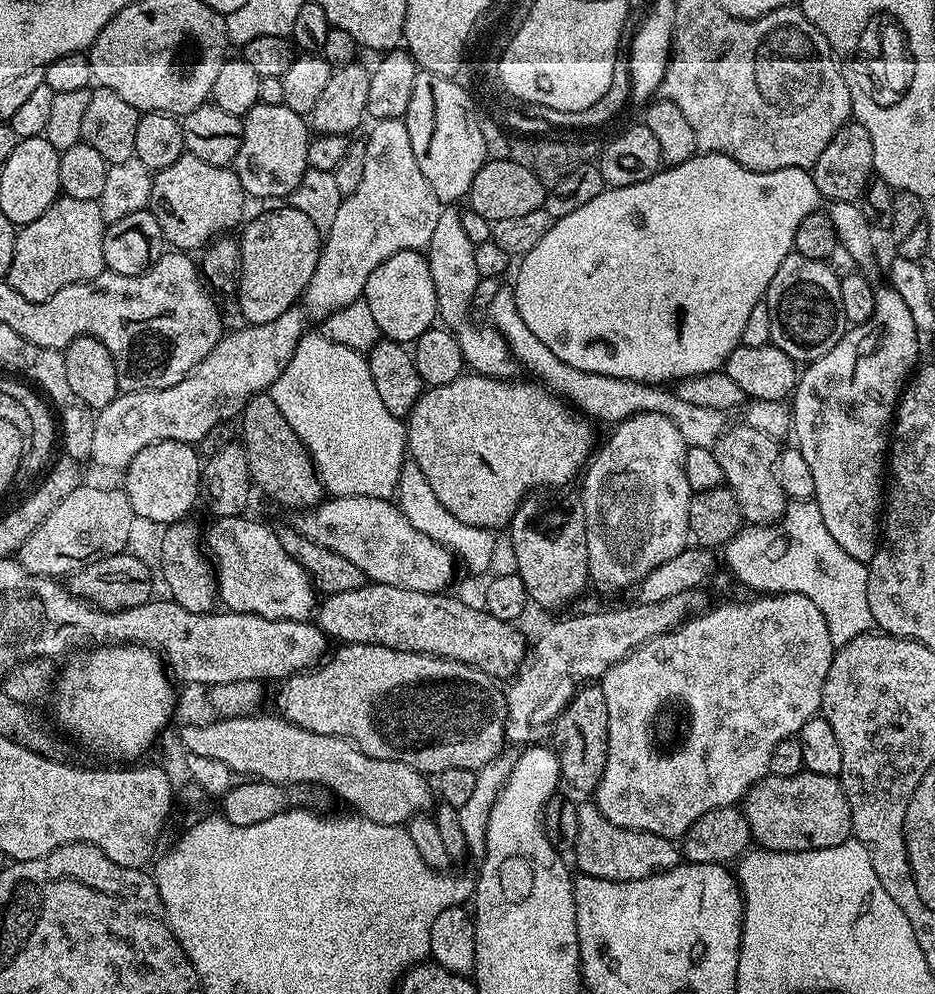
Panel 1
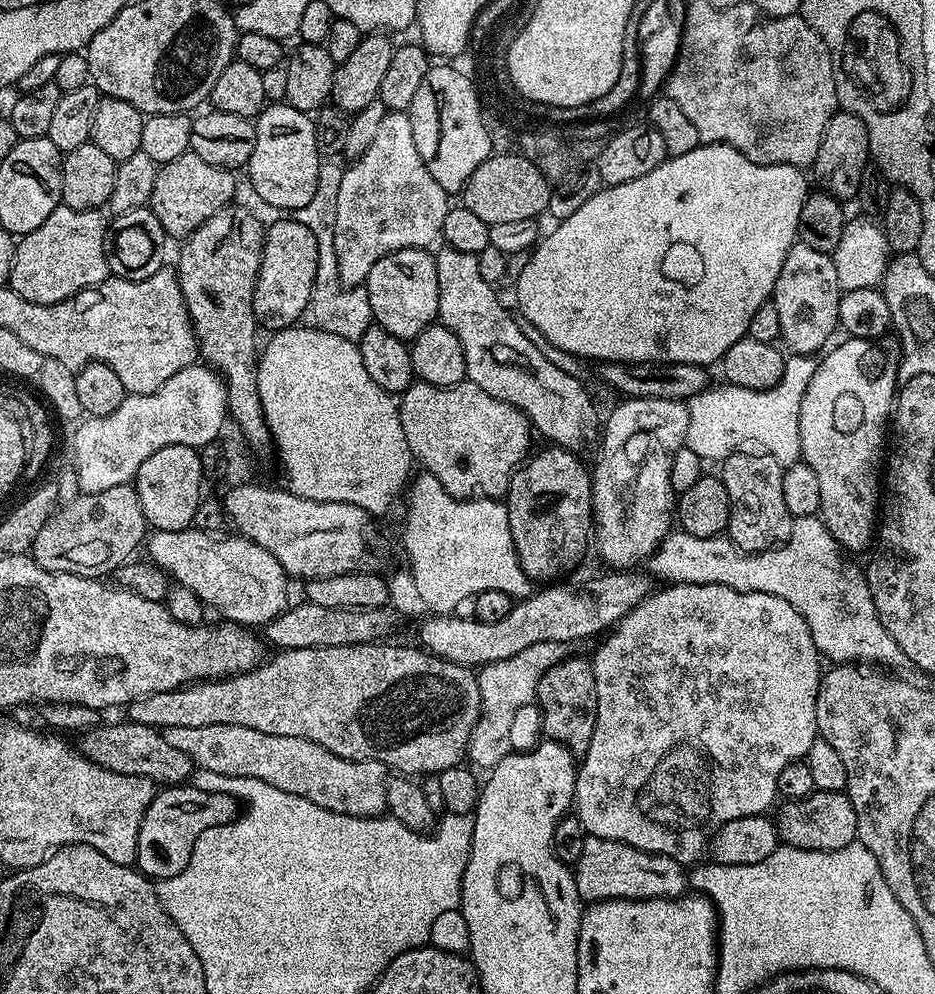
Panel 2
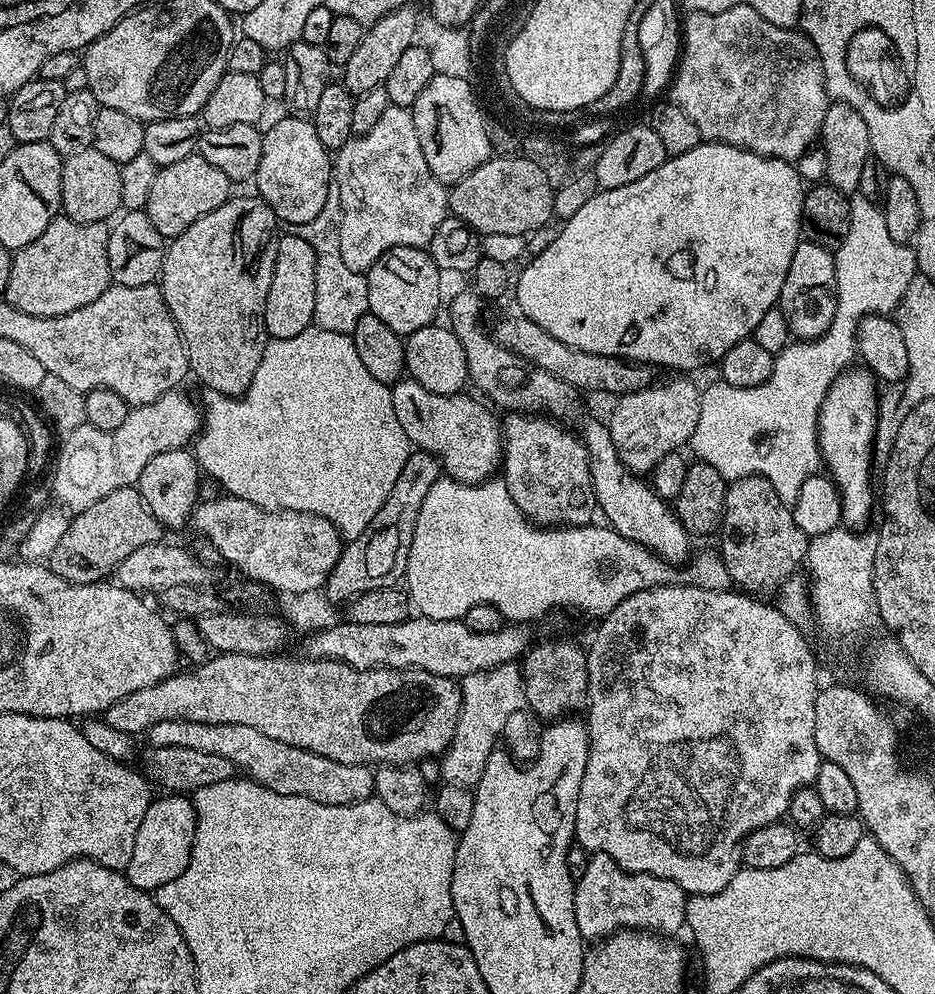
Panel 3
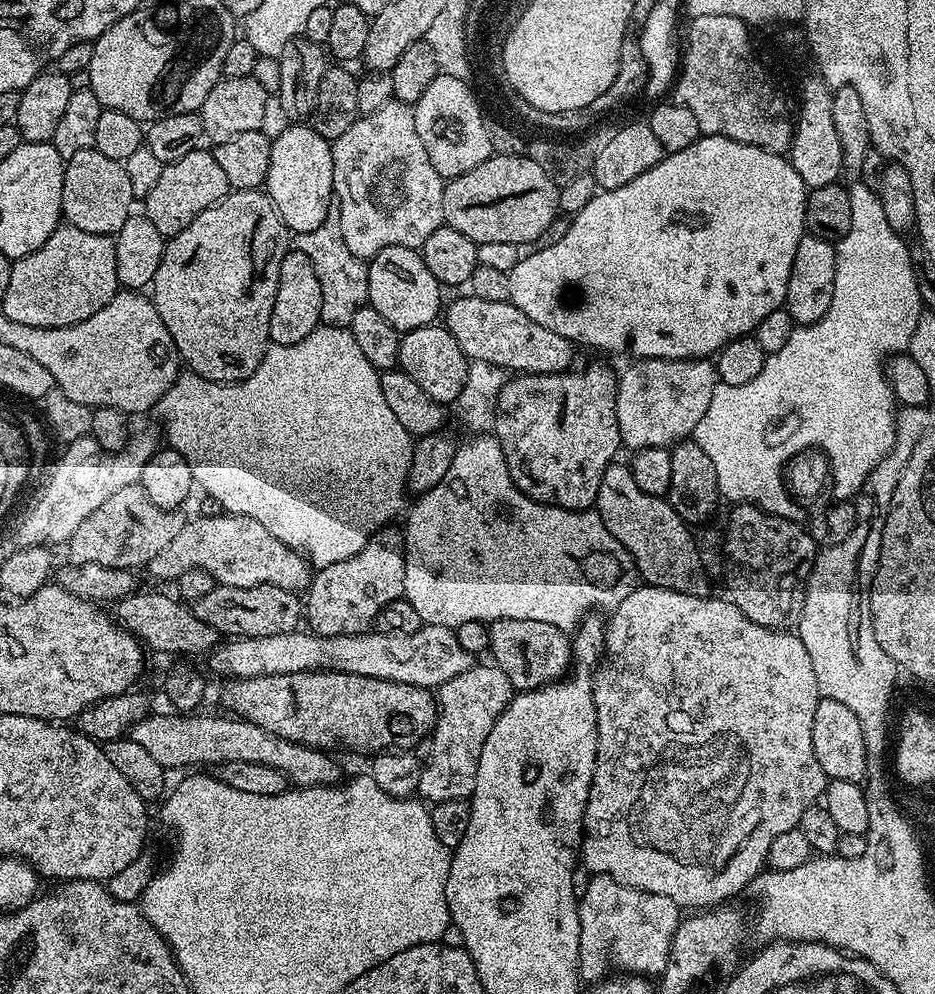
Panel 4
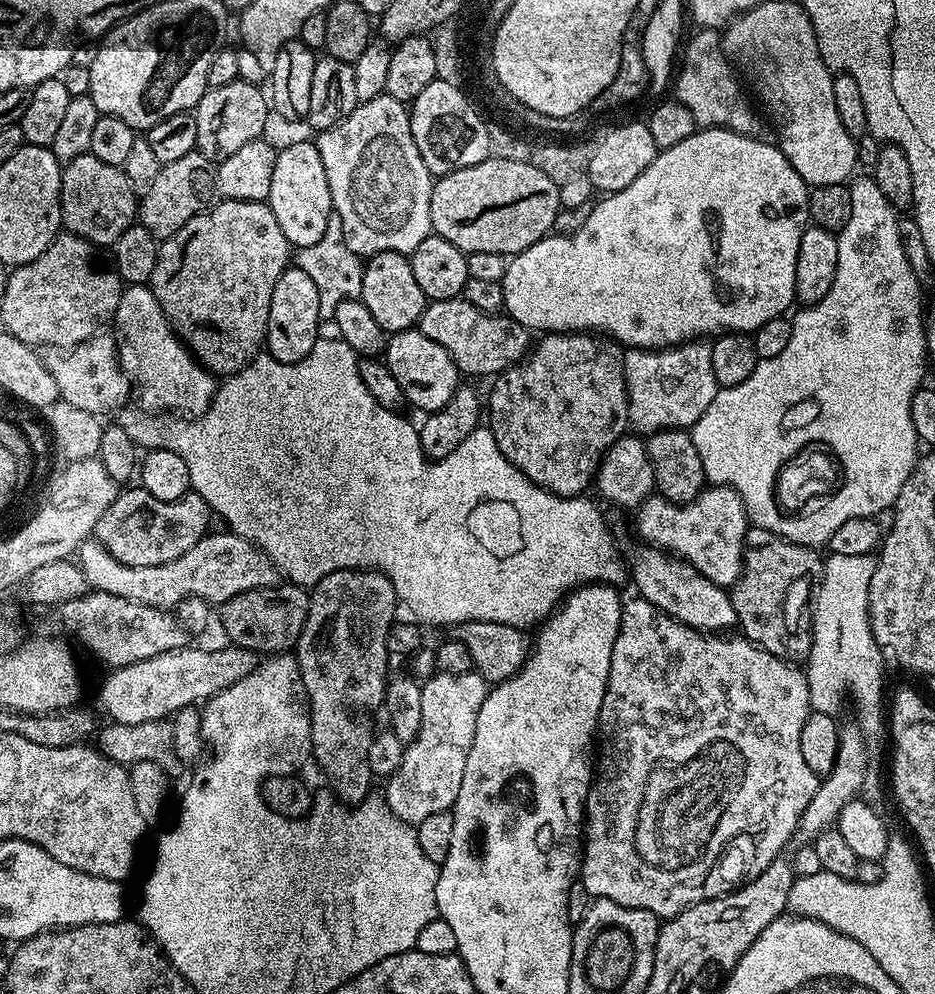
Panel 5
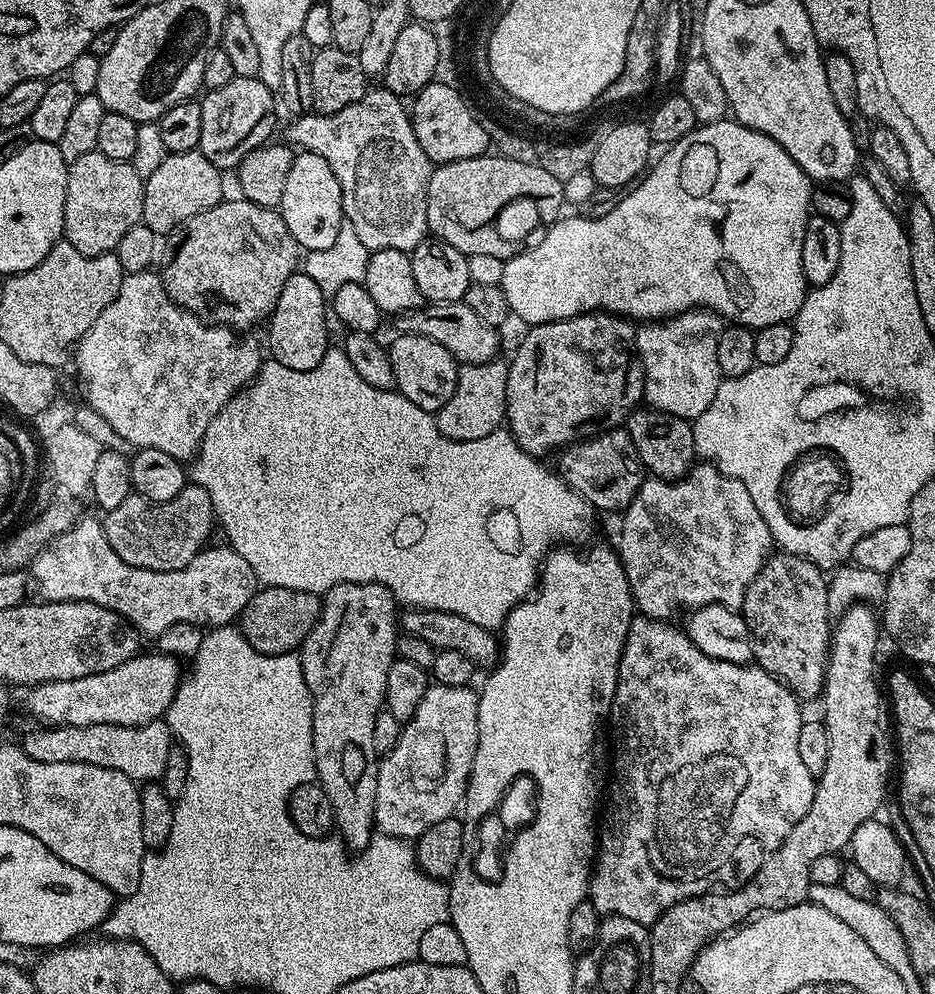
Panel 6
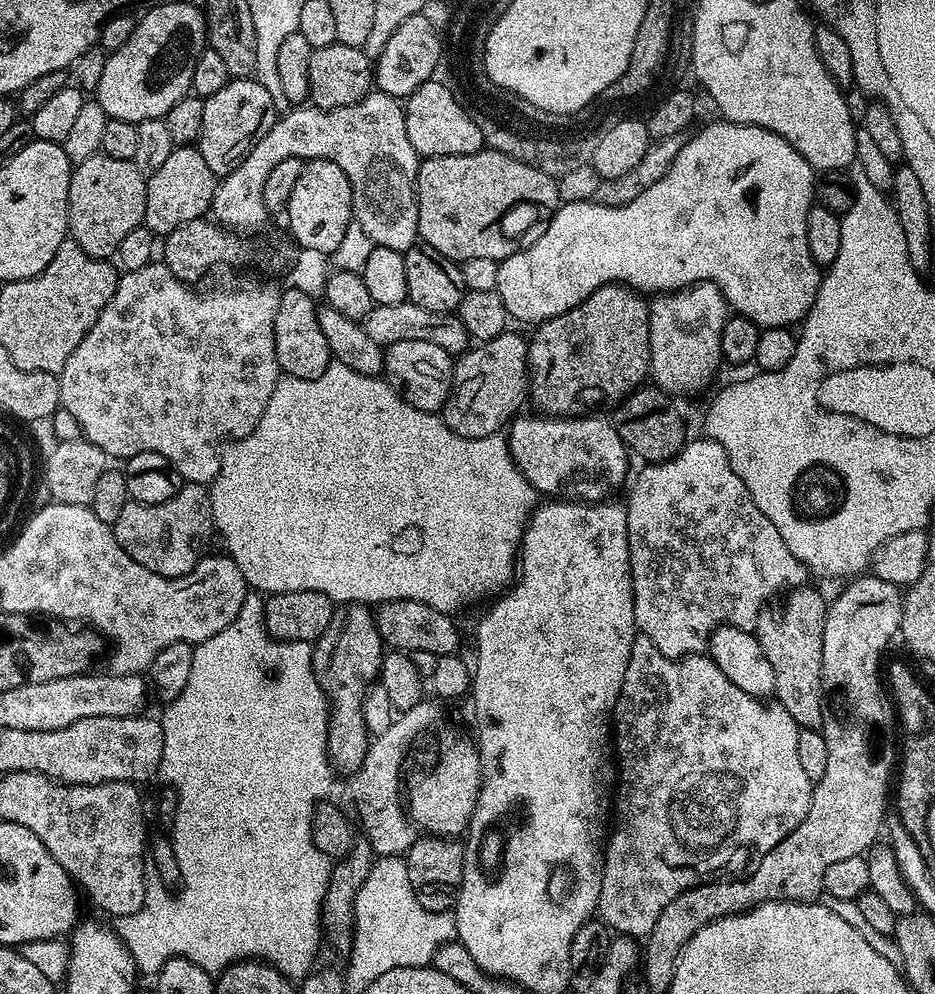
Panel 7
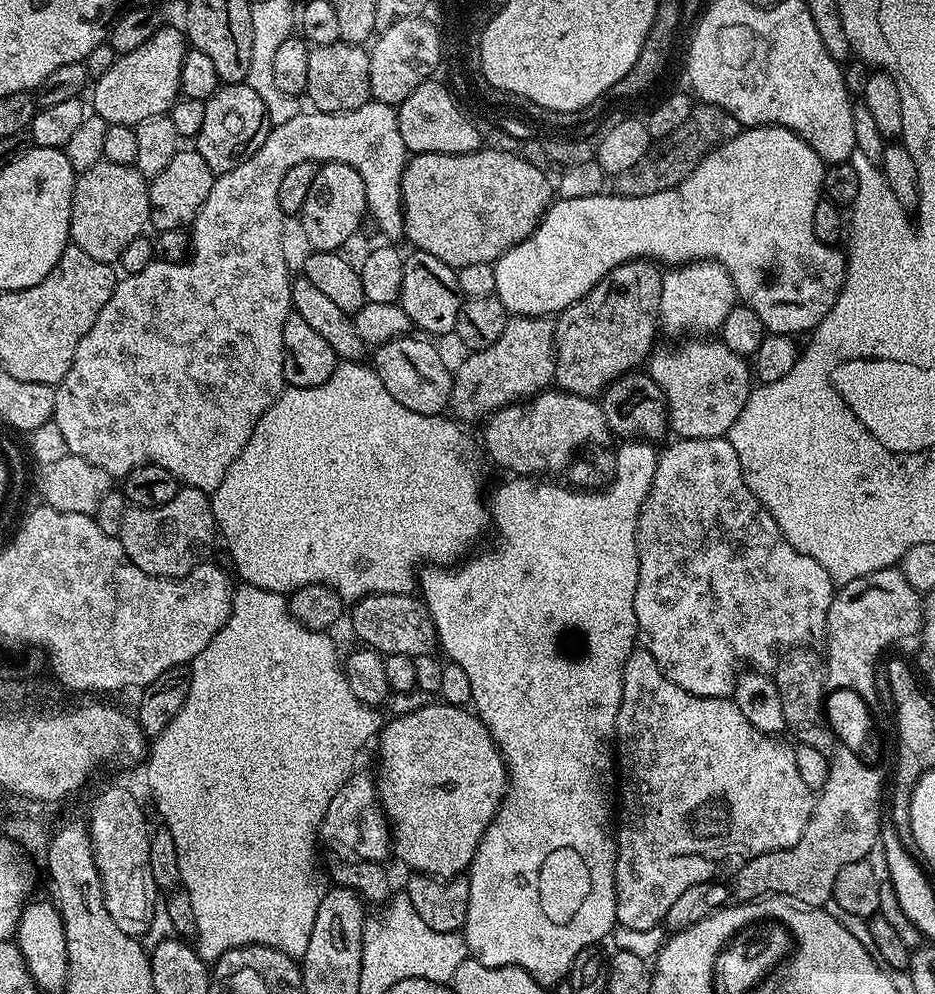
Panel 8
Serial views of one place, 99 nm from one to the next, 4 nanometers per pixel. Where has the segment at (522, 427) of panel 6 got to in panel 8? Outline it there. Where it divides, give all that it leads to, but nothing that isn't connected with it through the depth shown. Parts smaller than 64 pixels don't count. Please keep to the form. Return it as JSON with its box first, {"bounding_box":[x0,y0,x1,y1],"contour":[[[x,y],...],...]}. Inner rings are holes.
{"bounding_box":[554,260,663,397],"contour":[[[631,260],[610,270],[581,300],[555,317],[554,384],[559,391],[599,397],[613,380],[637,371],[647,361],[657,343],[663,277],[661,265]]]}

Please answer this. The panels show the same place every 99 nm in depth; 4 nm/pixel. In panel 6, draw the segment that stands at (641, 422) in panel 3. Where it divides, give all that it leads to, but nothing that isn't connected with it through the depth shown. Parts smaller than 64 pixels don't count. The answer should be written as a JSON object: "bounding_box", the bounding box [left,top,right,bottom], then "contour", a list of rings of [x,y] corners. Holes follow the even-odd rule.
{"bounding_box":[634,312,725,422],"contour":[[[680,312],[659,322],[644,322],[636,329],[634,351],[644,371],[643,403],[659,412],[694,422],[714,402],[722,379],[718,366],[718,338],[725,321],[717,312]]]}

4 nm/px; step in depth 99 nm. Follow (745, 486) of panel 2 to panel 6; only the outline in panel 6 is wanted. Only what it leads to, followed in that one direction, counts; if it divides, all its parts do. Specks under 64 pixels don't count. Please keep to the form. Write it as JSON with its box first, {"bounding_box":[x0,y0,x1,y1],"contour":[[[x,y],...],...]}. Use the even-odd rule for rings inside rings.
{"bounding_box":[742,550,830,702],"contour":[[[783,550],[769,555],[754,582],[750,582],[750,586],[744,591],[742,615],[752,635],[755,663],[782,681],[796,695],[797,700],[807,702],[815,696],[817,699],[824,690],[824,675],[828,669],[830,651],[830,609],[825,573],[818,566],[814,566],[814,562]]]}

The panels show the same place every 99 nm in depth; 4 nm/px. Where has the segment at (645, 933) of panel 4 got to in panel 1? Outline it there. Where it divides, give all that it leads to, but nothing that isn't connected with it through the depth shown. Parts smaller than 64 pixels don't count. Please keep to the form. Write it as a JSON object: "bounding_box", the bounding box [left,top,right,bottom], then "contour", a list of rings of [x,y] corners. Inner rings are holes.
{"bounding_box":[576,801,681,881],"contour":[[[593,801],[577,805],[576,862],[583,875],[608,881],[636,881],[681,863],[679,845],[660,835],[614,826]]]}

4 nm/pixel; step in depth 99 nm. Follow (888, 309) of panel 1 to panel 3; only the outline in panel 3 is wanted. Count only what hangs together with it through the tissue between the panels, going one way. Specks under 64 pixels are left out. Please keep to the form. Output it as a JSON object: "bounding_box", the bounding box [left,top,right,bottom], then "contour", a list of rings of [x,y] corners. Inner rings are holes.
{"bounding_box":[816,366,877,530],"contour":[[[852,366],[841,372],[829,386],[816,419],[818,451],[840,495],[841,525],[853,530],[863,529],[872,516],[872,449],[876,443],[877,403],[876,377],[863,366]]]}

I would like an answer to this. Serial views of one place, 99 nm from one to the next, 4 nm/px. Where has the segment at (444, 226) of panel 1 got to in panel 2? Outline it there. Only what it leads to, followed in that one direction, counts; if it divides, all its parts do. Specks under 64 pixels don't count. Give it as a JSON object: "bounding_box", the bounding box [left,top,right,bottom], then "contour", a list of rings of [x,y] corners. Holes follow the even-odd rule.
{"bounding_box":[435,247,602,458],"contour":[[[441,247],[441,252],[435,253],[436,269],[438,270],[438,310],[440,311],[438,320],[444,327],[449,328],[458,338],[458,342],[462,342],[462,354],[466,354],[466,370],[468,371],[467,379],[477,384],[482,390],[486,390],[486,394],[490,394],[494,398],[498,398],[502,402],[508,402],[510,406],[514,406],[518,410],[522,410],[528,418],[528,423],[532,425],[537,433],[540,432],[545,436],[545,441],[551,442],[553,445],[565,448],[567,452],[573,452],[575,456],[581,458],[587,457],[587,452],[595,453],[602,439],[602,416],[596,413],[596,404],[592,401],[590,393],[584,389],[584,384],[580,381],[579,375],[571,376],[566,374],[566,370],[558,370],[558,366],[554,366],[554,362],[520,329],[521,321],[515,315],[511,316],[506,309],[500,305],[500,300],[496,297],[497,289],[490,282],[486,282],[486,278],[482,278],[482,274],[478,271],[478,258],[474,254],[462,254],[462,250],[454,250],[453,248]]]}

